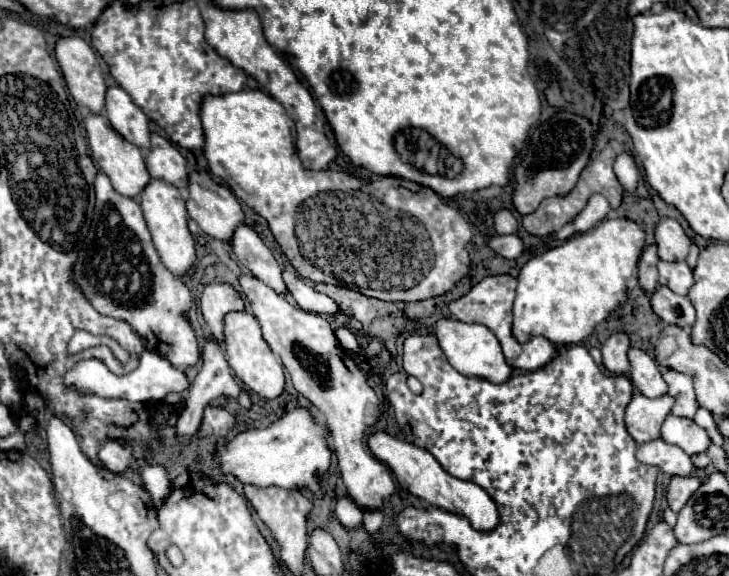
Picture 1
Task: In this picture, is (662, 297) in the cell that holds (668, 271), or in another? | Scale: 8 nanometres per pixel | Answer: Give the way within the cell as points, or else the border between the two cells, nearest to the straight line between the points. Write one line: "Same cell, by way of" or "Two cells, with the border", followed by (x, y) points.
Two cells, with the border (659, 285), (667, 286), (667, 288), (670, 288), (673, 292), (675, 292), (675, 294), (680, 294), (683, 296), (688, 295)

